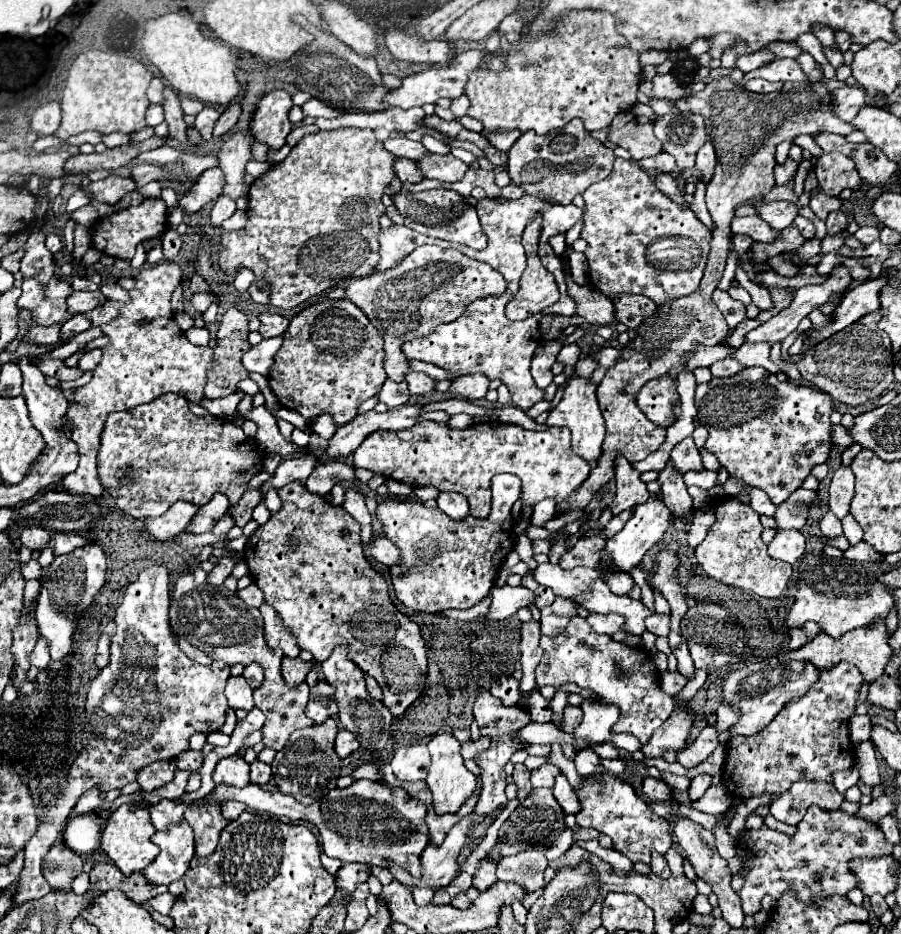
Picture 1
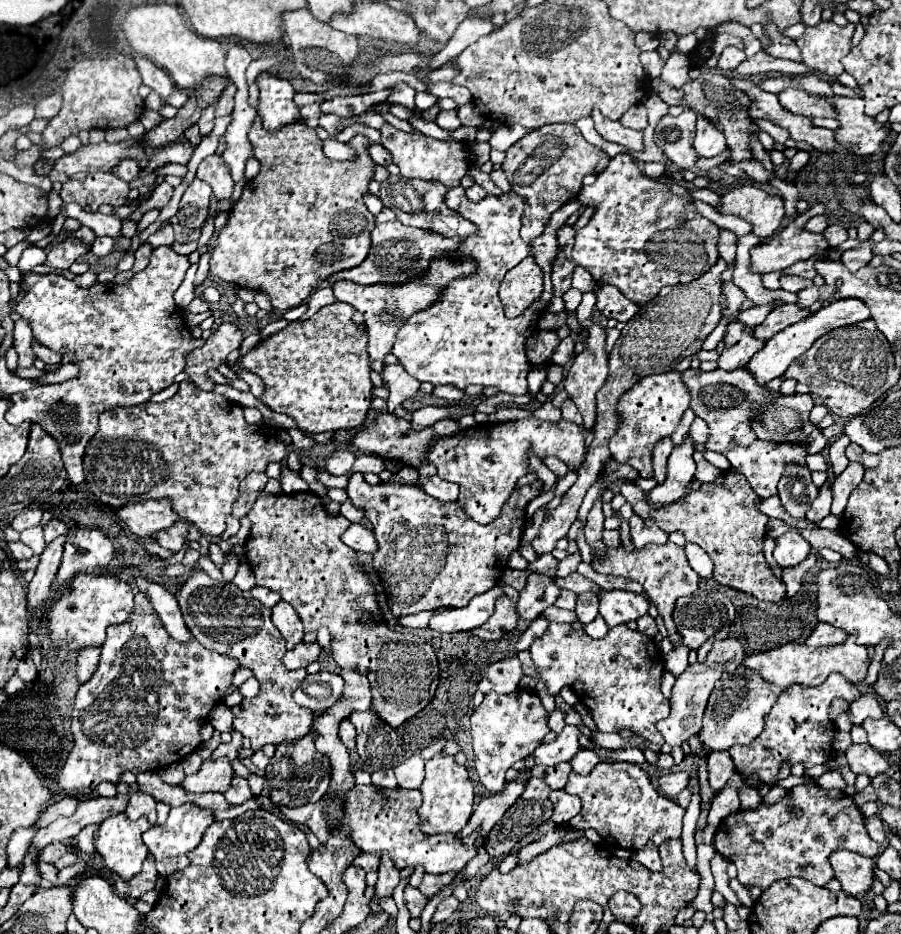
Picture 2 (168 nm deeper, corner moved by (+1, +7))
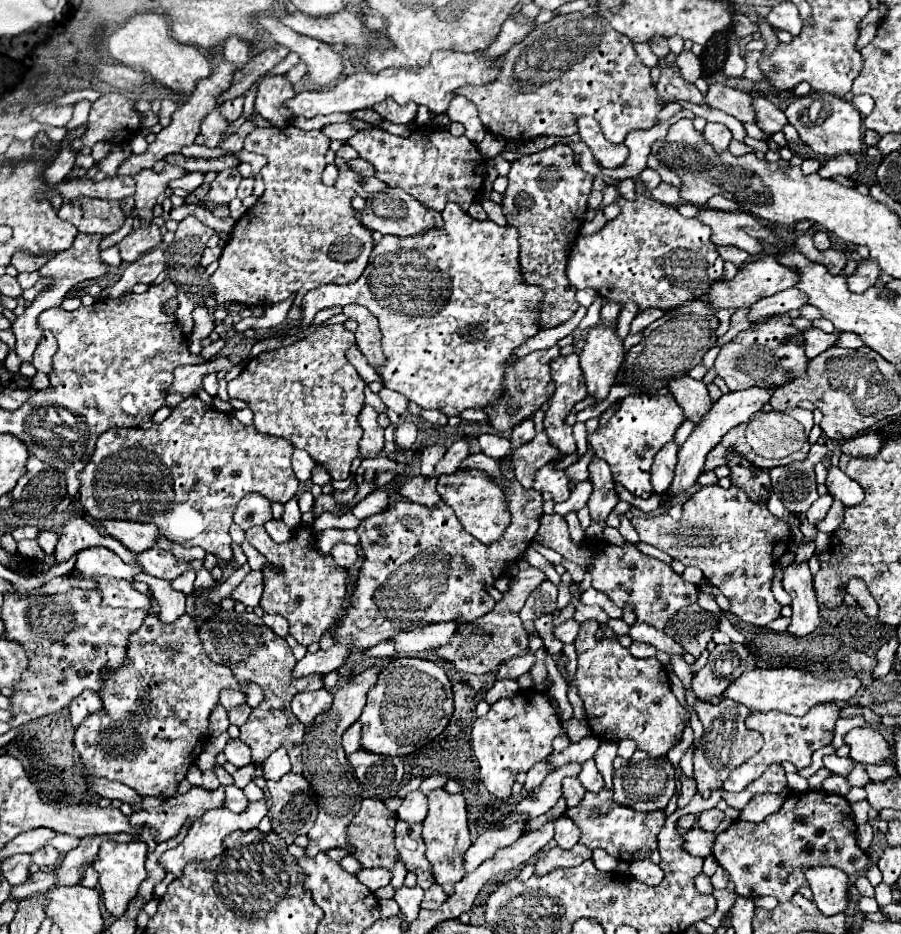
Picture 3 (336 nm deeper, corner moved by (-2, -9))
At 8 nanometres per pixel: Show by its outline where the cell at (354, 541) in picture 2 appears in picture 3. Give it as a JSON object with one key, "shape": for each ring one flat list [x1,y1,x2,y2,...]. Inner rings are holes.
{"shape":[[336,544,330,550,330,556,334,558,334,562,338,566,348,568,350,564,354,564,358,560,358,550,356,550,356,546,350,546,350,544]]}

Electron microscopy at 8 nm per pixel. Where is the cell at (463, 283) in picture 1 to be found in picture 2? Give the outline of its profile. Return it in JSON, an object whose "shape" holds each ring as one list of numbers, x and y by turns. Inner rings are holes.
{"shape":[[445,252,443,256,431,258,429,260,429,268,425,270,425,274,411,278,405,284,355,284,353,280,337,280,333,284,333,294,337,300,351,304,355,310,359,310,365,316,365,326,369,332,369,356,371,360,379,360,383,362,383,358,391,352,393,342,395,342,395,332,399,332,399,328,403,326,403,320,409,320,415,312,421,312,423,308,429,308,433,304,433,300,439,300,439,296,443,294,443,290,447,288,449,282,457,280,457,278,467,278,473,276,477,272,477,262,467,256,467,254,457,254,457,252]]}

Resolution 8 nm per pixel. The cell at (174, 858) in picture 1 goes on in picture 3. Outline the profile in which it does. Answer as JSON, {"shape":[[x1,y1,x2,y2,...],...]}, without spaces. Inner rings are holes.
{"shape":[[258,800,258,802,248,802,248,808,246,812,240,812,240,814,234,814,230,812,228,808,214,808,214,810,206,810,188,830,188,836,184,838,184,842,178,846,178,848,172,848,168,850,162,858,160,858,160,864,166,868,166,872,172,872,176,876,182,874,184,866,188,862,200,862,200,860,210,860,218,854,222,854,222,840,224,836,228,836,230,832,234,830,254,830,260,820,268,814,268,806,266,806,266,800]]}

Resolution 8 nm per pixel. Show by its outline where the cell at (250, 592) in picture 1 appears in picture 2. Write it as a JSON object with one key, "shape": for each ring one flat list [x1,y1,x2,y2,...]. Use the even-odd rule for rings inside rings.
{"shape":[[263,586,251,588,251,596,257,598,257,600,259,600,263,606,267,606,267,608,273,608,273,604,277,604,277,602,281,600,275,592,271,592,269,588,263,588]]}

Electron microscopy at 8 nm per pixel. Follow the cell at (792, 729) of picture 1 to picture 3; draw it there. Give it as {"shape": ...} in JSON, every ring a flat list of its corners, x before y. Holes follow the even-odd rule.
{"shape":[[826,702,826,704,814,706,806,716,800,716,800,718,798,716,782,714,782,712,766,712,766,714,756,712,756,714,750,714,746,718,746,728,760,732,764,736,764,746,750,760,746,760,742,766,738,766,736,770,730,772,730,778,724,782,724,790,728,790,728,792,742,792,748,784,752,784,754,780,758,780,762,776,762,772,770,764,774,764,774,762,788,760,798,770,810,766,812,752,830,744,834,722,838,720,838,712,840,712,840,708,836,704]]}

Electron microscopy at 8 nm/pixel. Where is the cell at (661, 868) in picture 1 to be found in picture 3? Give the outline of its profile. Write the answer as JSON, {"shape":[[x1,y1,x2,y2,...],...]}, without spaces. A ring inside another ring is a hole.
{"shape":[[652,860,632,862,630,874,632,874,638,882,644,882,644,884,648,884,648,886,658,886,658,884,662,882,662,876,664,876,664,872,660,870,660,866,654,864]]}

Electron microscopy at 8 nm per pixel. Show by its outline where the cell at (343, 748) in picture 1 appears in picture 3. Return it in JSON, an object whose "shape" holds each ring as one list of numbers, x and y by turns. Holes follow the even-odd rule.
{"shape":[[354,722,342,736,342,744,344,744,344,750,348,754,356,752,358,746,360,746,360,730,362,730,362,724,360,722]]}

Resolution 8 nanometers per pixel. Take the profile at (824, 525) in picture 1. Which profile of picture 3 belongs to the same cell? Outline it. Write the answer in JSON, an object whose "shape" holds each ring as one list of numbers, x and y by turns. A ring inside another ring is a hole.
{"shape":[[830,494,820,496,820,498,810,506,810,510,806,512,808,522,810,522,810,524,814,524,814,526,816,526,816,524,820,524,820,522,826,518,826,514,828,514,830,506,832,506,832,496,830,496]]}

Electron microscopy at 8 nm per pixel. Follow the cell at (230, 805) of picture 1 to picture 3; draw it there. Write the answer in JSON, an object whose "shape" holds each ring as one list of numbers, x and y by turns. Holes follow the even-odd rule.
{"shape":[[234,784,232,786,226,786,226,798,224,798,224,806,232,812,244,812,246,810,246,796,240,788,236,788]]}

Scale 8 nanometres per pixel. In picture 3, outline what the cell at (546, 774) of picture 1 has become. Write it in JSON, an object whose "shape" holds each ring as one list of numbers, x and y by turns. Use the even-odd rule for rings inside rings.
{"shape":[[566,778,562,790,564,790,562,796,564,796,566,802,568,802,568,808,578,806,578,804,582,802,582,796,586,794,586,788,582,788,582,784,580,784,578,778]]}

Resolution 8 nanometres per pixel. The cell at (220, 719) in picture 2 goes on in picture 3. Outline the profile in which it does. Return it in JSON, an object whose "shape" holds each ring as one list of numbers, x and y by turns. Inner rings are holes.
{"shape":[[228,740,226,748,224,748,224,756,226,756,226,762,234,764,236,768,248,766,252,762,250,748,246,744,242,744,240,740]]}

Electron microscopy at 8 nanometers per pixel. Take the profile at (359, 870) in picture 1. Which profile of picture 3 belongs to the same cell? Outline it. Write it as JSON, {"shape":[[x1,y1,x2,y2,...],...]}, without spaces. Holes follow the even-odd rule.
{"shape":[[370,868,370,870,362,870,356,876,362,884,366,884,372,892,376,892,378,888,384,888,390,884,390,870,386,868]]}

